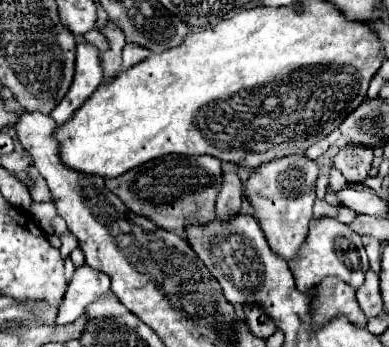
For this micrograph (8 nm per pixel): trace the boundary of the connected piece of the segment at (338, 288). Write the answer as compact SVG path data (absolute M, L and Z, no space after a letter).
M328 276L318 286L318 296L314 298L314 326L320 326L336 316L346 316L354 326L366 328L366 316L356 302L356 290L348 288L342 280Z

